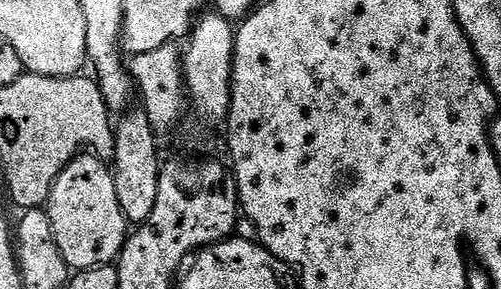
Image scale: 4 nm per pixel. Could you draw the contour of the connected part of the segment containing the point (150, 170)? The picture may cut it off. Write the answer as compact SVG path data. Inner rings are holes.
M141 106L126 111L116 121L111 171L119 206L126 221L130 225L137 224L133 226L141 226L148 222L151 210L155 210L155 198L159 198L159 178L163 164L162 161L157 161L157 140L158 133L153 132L152 126L148 124L148 116Z

